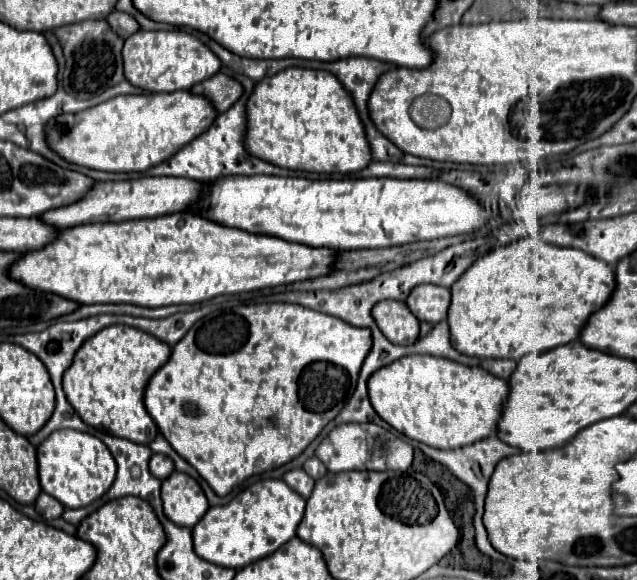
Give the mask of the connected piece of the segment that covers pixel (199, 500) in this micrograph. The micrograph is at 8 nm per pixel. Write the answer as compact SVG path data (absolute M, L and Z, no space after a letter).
M174 471L162 481L162 507L170 521L192 529L208 509L208 501L190 475Z

